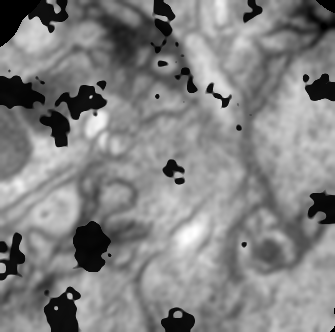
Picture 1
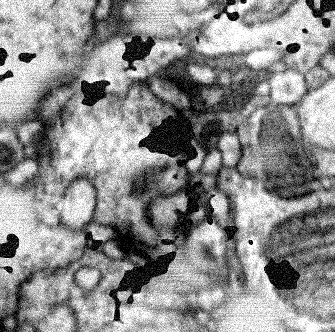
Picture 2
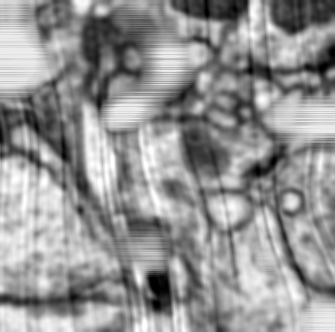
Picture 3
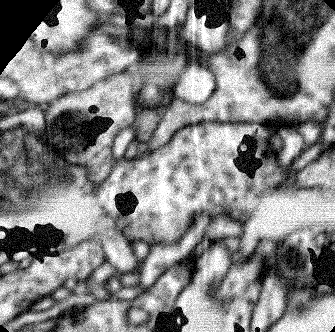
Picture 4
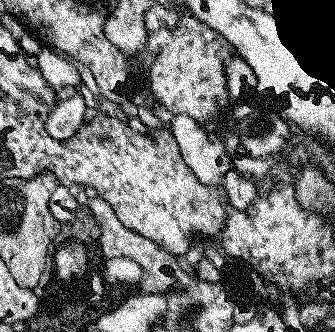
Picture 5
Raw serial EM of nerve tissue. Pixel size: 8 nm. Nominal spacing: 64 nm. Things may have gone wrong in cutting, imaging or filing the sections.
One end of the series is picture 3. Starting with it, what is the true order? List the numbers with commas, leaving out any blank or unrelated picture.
3, 2, 1, 5, 4

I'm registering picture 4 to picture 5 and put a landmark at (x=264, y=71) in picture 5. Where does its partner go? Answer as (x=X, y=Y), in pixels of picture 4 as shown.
(x=285, y=320)

